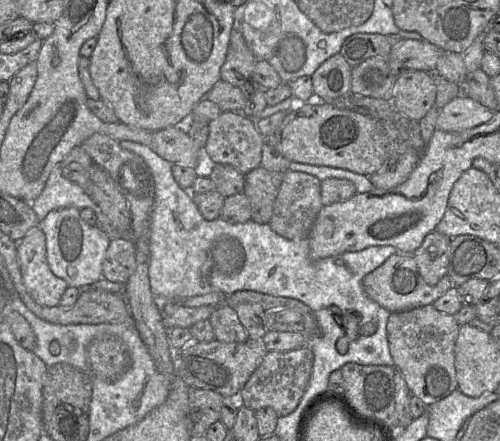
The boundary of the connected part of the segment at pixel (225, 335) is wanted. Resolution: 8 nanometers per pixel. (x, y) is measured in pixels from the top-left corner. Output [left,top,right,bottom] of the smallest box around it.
[209,305,249,343]

